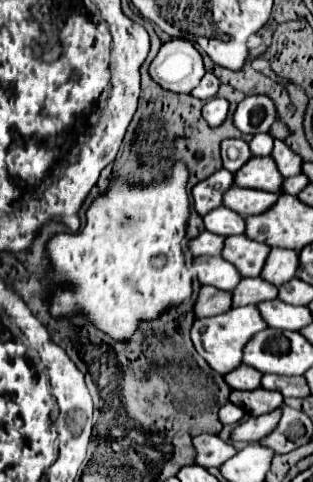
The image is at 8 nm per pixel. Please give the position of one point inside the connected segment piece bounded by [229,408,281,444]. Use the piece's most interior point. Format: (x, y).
(254, 429)

